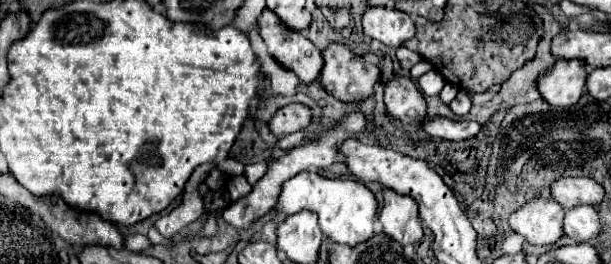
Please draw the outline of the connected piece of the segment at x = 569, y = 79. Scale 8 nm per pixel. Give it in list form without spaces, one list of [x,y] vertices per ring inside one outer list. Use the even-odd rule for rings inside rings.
[[[559,59],[539,77],[539,91],[551,105],[567,107],[583,95],[587,75],[587,63],[581,59]]]

